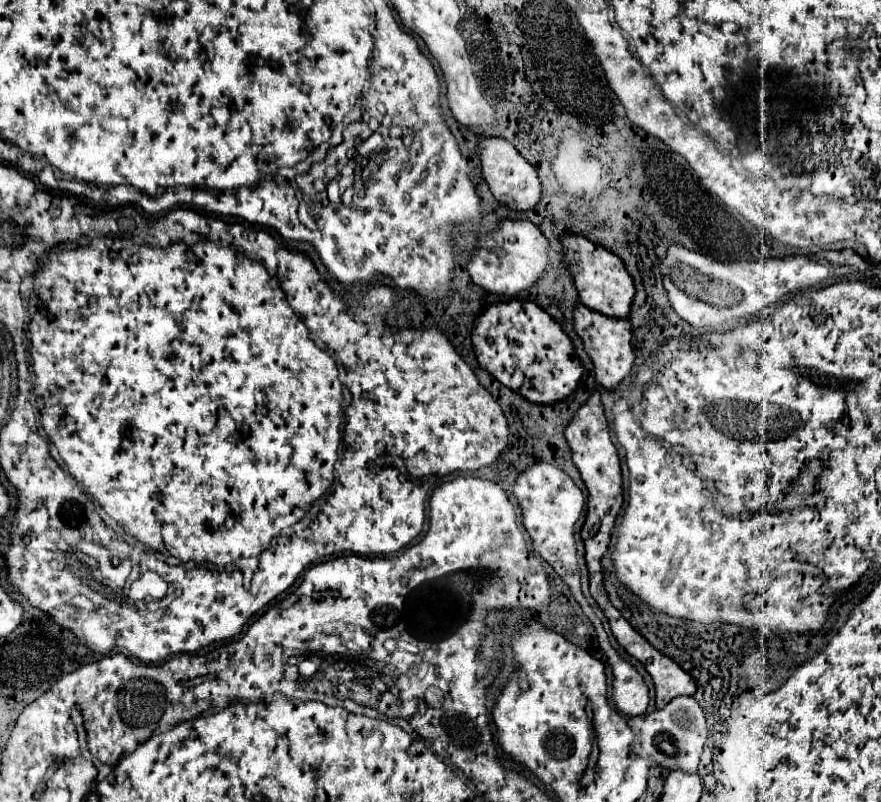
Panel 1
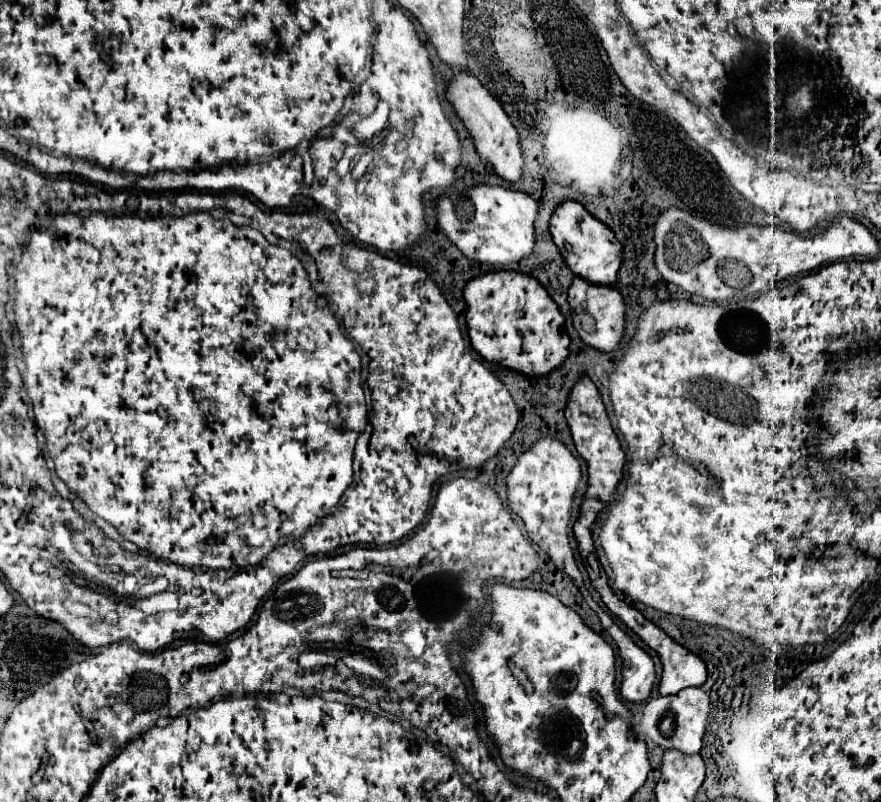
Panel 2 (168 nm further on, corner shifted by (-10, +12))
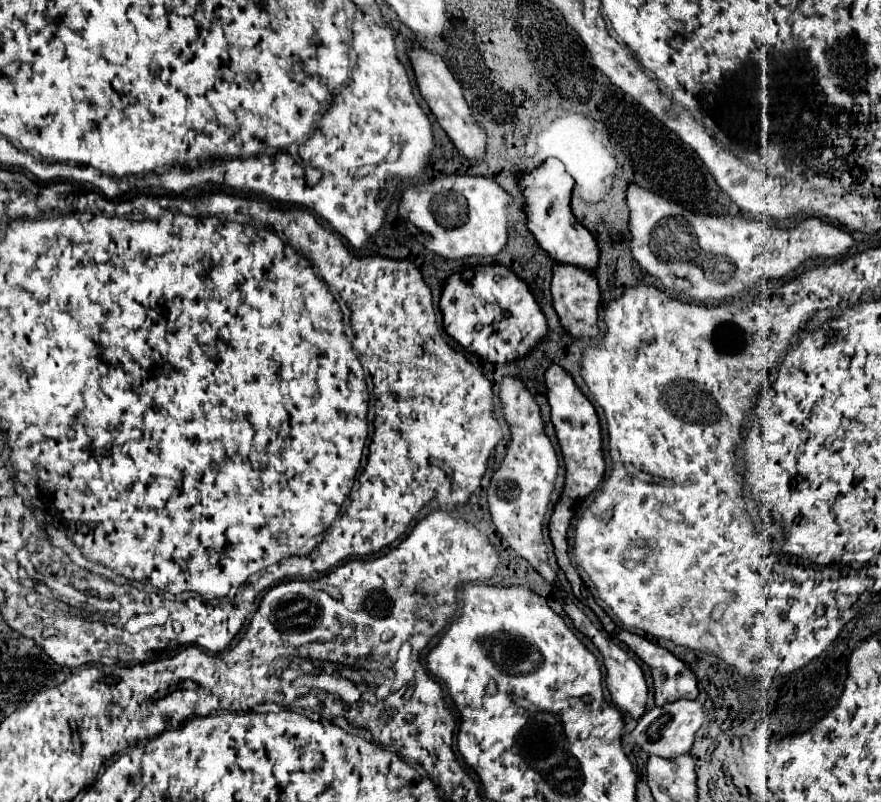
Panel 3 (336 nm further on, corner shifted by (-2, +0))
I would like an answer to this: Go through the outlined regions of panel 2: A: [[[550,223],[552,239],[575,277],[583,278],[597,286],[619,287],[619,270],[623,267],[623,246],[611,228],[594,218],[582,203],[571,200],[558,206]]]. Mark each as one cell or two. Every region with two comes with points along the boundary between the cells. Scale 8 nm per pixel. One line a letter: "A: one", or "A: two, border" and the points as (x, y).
A: one

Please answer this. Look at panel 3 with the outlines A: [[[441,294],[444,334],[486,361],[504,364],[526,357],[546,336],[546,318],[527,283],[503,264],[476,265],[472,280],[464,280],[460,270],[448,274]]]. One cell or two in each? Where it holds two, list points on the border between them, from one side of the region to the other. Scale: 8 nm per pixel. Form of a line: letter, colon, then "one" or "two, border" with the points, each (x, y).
A: one

